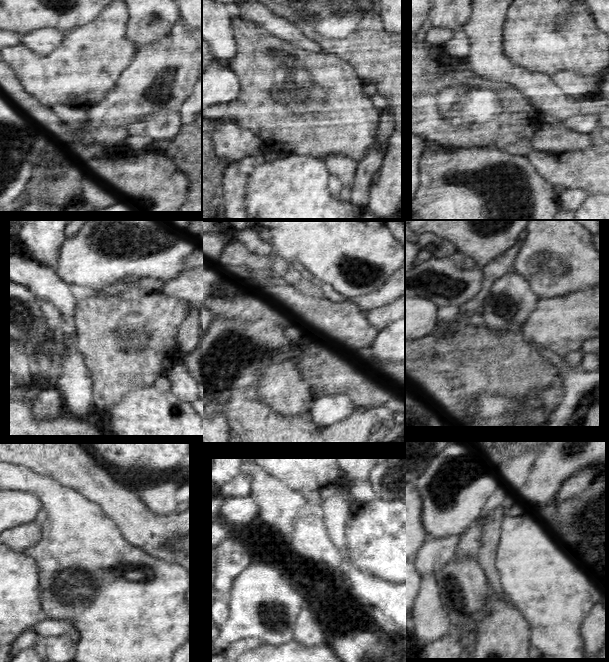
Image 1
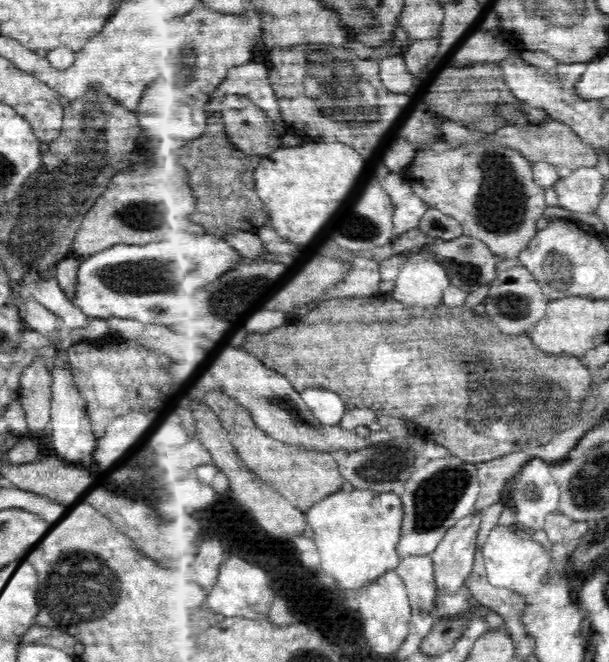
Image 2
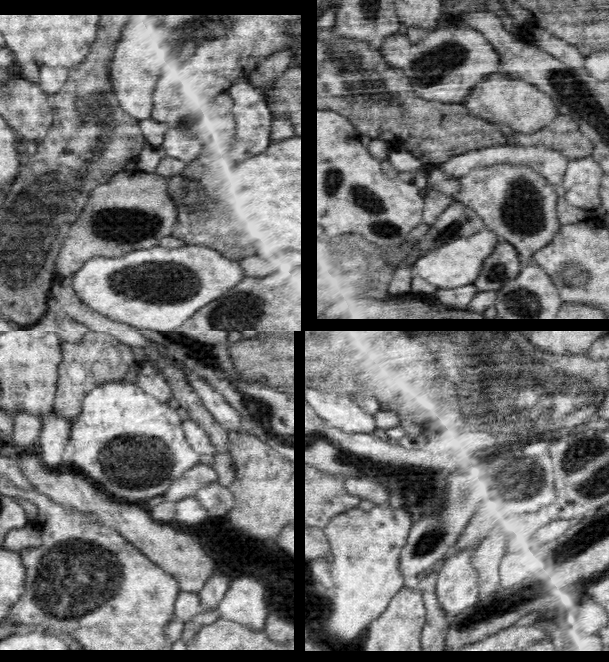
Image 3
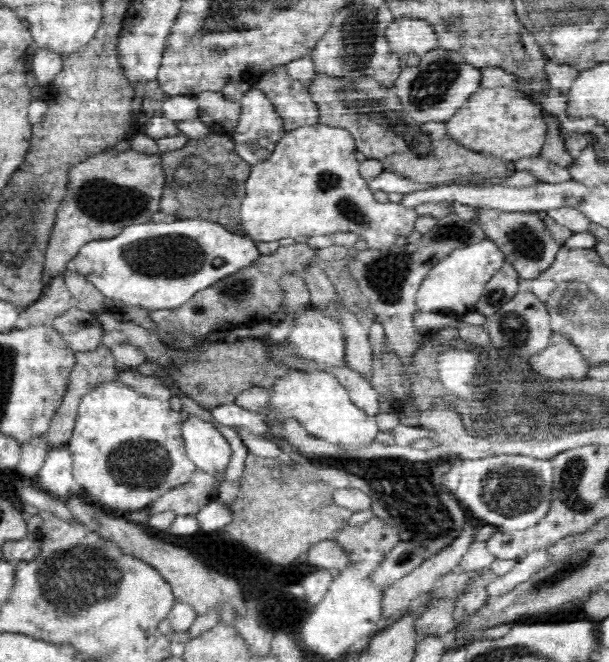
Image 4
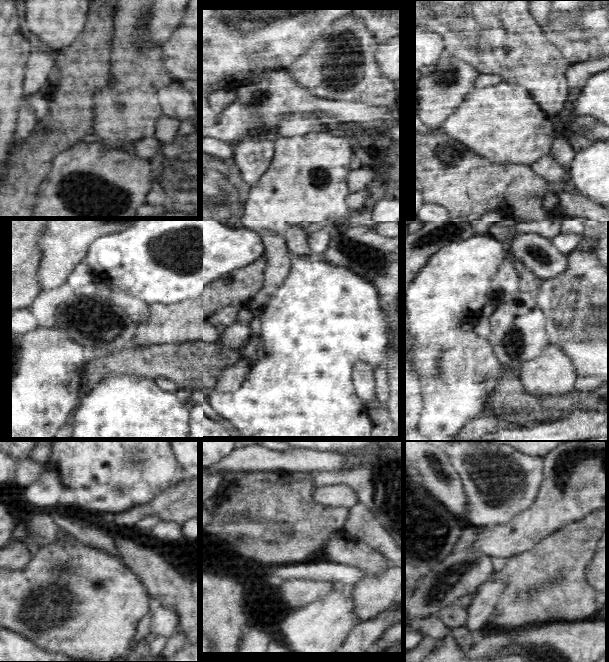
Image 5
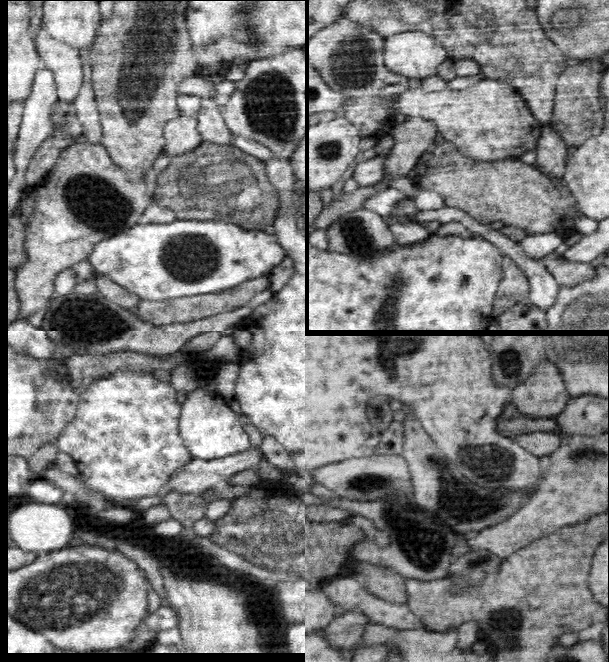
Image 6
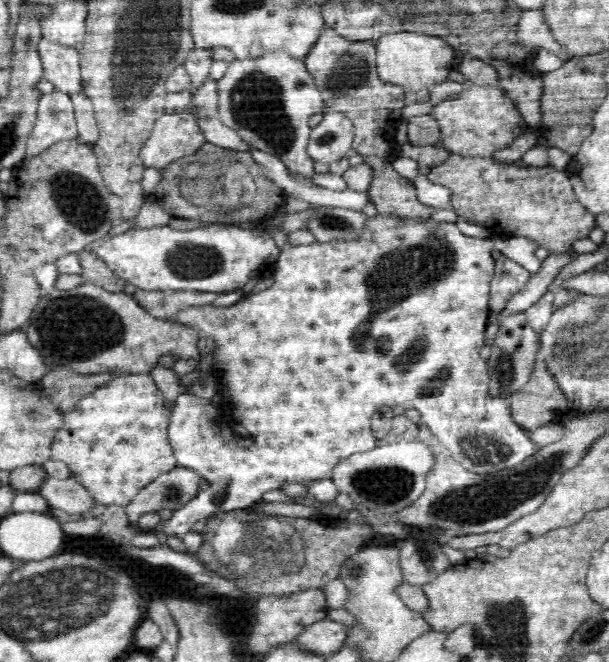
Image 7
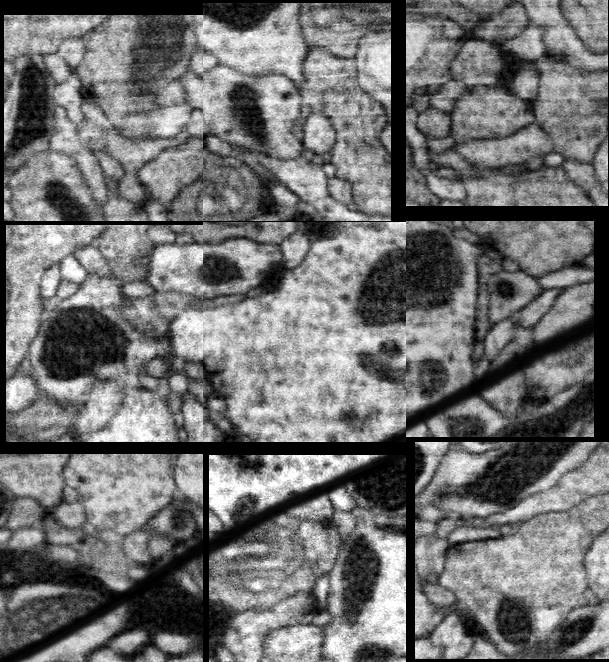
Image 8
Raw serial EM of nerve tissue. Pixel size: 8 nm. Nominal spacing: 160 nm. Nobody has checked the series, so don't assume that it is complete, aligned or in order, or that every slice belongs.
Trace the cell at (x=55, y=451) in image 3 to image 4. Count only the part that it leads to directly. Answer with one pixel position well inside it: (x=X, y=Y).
(x=55, y=477)

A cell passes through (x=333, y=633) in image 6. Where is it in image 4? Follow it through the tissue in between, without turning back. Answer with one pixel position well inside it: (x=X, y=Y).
(x=397, y=598)

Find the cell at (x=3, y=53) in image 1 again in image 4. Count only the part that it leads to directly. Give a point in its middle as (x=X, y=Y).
(x=148, y=21)

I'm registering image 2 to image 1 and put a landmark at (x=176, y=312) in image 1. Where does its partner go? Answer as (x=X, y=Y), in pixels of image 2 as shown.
(x=175, y=348)

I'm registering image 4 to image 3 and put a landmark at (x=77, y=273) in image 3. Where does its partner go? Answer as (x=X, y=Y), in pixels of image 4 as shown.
(x=76, y=250)

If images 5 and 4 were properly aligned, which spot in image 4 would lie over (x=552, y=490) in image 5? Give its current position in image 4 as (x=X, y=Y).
(x=557, y=491)

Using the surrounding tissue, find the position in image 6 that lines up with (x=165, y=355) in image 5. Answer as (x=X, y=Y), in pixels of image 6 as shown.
(x=162, y=351)

